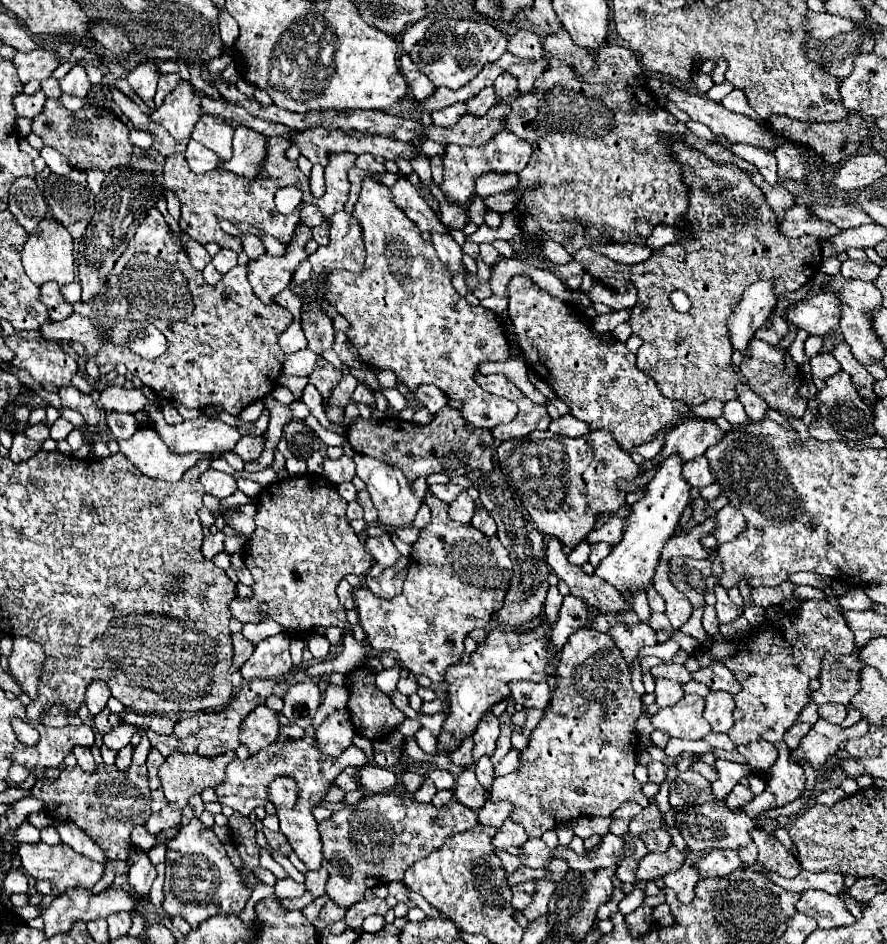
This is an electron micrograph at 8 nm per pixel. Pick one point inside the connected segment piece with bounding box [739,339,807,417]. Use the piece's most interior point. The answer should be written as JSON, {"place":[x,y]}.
{"place":[771,373]}

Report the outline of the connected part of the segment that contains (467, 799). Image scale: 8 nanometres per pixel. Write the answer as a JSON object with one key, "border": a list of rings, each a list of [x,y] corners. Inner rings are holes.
{"border":[[[471,767],[463,769],[463,773],[457,777],[455,783],[455,797],[459,803],[463,803],[465,807],[479,811],[483,807],[483,803],[487,801],[487,791],[485,787],[477,781],[475,773]]]}

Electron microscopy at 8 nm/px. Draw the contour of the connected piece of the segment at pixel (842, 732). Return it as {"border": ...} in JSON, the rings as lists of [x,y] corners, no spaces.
{"border":[[[819,719],[813,725],[813,729],[803,737],[801,747],[797,751],[793,751],[791,755],[797,763],[807,759],[813,765],[813,769],[817,771],[829,757],[833,757],[837,753],[837,747],[841,741],[847,741],[851,737],[861,737],[867,733],[867,729],[869,729],[869,725],[863,719],[849,729],[841,729],[839,725],[831,725],[831,723],[825,723],[823,719]]]}

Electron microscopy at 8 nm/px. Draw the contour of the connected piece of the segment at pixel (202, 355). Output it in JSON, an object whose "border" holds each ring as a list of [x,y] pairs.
{"border":[[[157,207],[149,209],[147,217],[137,227],[135,237],[129,241],[123,255],[117,259],[109,275],[109,299],[97,299],[97,303],[75,303],[73,311],[91,319],[97,327],[109,329],[117,321],[147,321],[153,323],[167,337],[167,351],[159,359],[143,359],[127,345],[103,343],[95,355],[97,365],[123,363],[133,377],[141,379],[157,397],[167,401],[179,401],[189,409],[205,409],[209,405],[221,405],[229,415],[239,415],[245,407],[265,399],[279,379],[279,369],[285,361],[285,353],[277,343],[277,337],[291,325],[293,315],[273,303],[263,305],[257,301],[249,281],[245,279],[245,265],[237,265],[217,285],[207,285],[201,271],[193,269],[185,249],[175,241],[167,221]]]}

